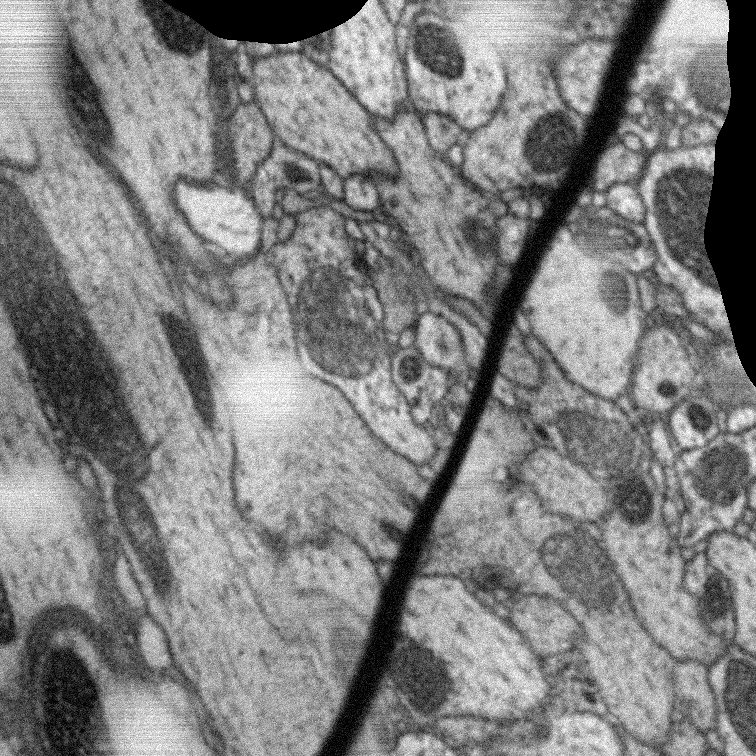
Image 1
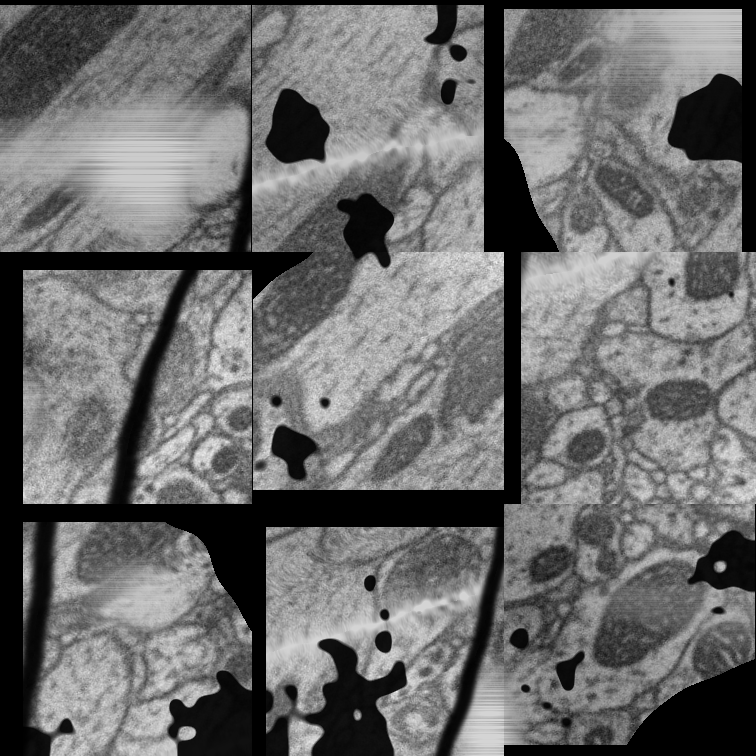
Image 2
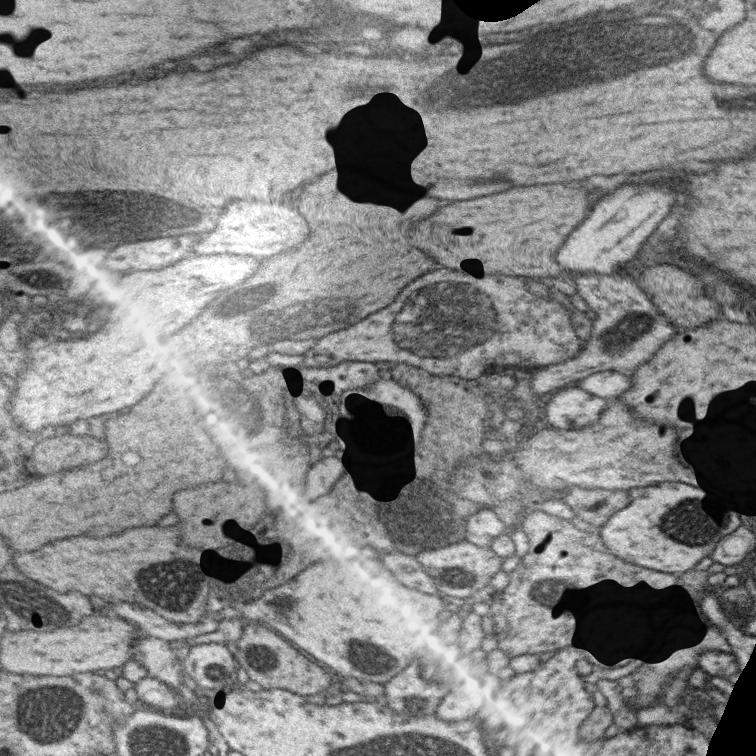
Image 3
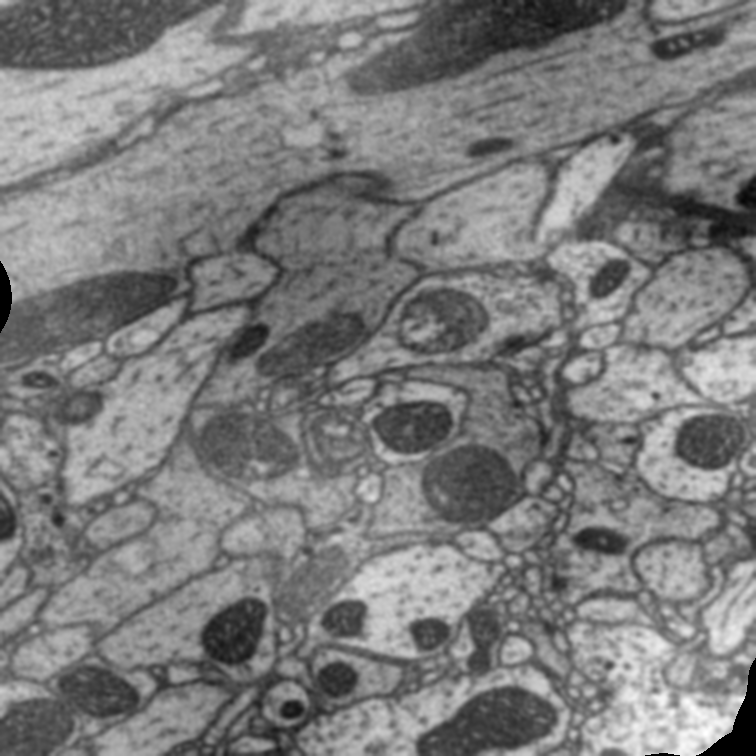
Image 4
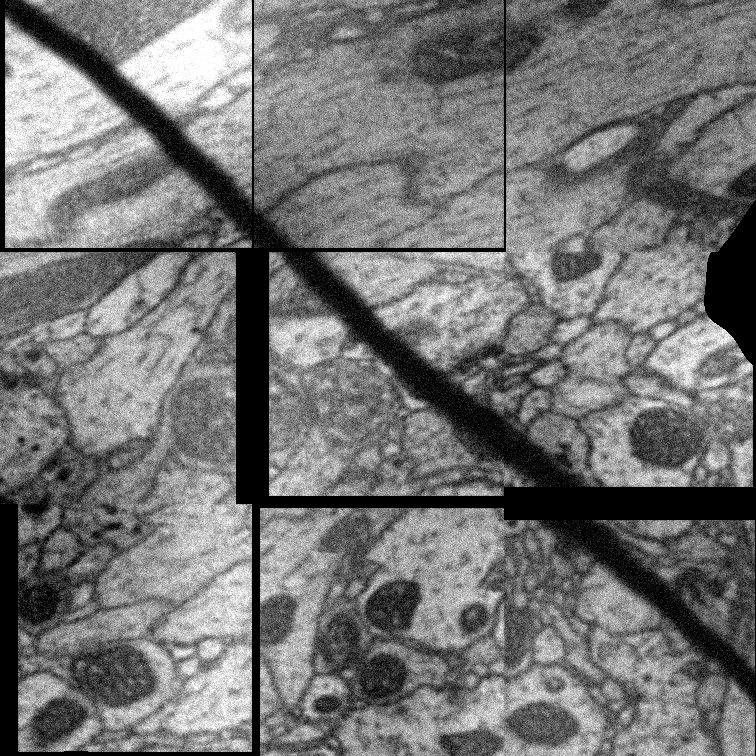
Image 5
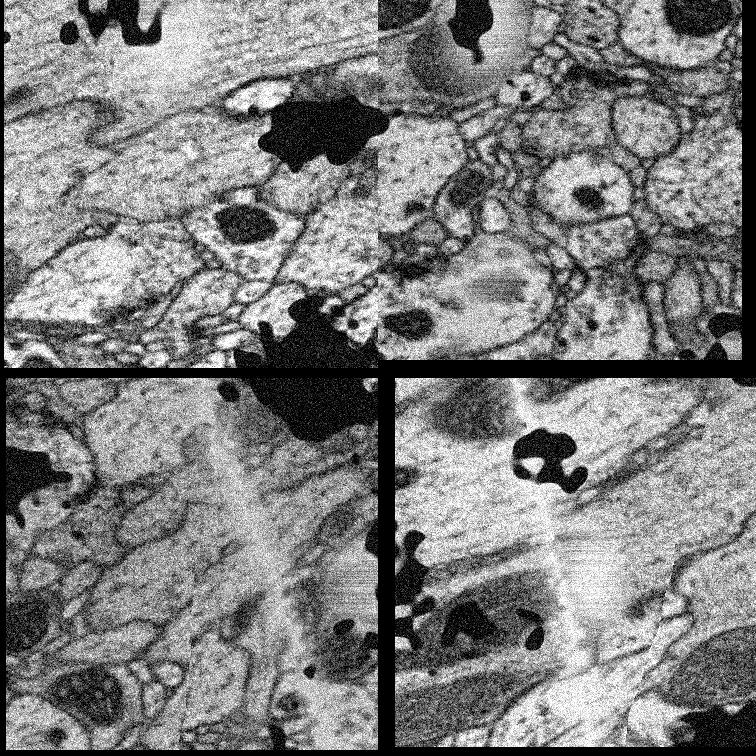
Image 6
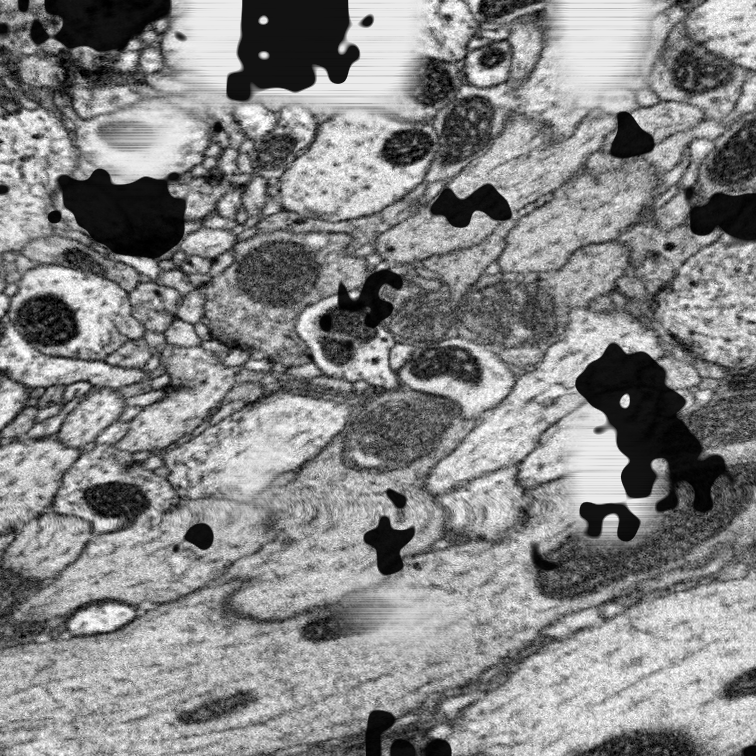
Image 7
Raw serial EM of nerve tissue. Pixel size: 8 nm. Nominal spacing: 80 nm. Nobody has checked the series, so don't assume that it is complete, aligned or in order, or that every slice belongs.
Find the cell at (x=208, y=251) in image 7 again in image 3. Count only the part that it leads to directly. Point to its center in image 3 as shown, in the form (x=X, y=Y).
(x=458, y=572)

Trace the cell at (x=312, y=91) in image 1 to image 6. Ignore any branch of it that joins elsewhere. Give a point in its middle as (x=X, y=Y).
(x=346, y=240)

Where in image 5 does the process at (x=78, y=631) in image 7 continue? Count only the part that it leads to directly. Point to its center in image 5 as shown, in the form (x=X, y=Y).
(x=595, y=149)

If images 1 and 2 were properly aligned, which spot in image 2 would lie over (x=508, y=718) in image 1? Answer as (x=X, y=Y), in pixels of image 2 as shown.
(x=639, y=175)

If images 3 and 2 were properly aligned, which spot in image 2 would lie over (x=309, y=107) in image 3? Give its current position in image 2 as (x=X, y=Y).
(x=368, y=17)

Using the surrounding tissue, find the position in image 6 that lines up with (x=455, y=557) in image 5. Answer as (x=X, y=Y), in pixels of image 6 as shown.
(x=418, y=167)

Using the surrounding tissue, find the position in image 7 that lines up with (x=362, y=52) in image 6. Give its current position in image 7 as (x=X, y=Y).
(x=4, y=654)

